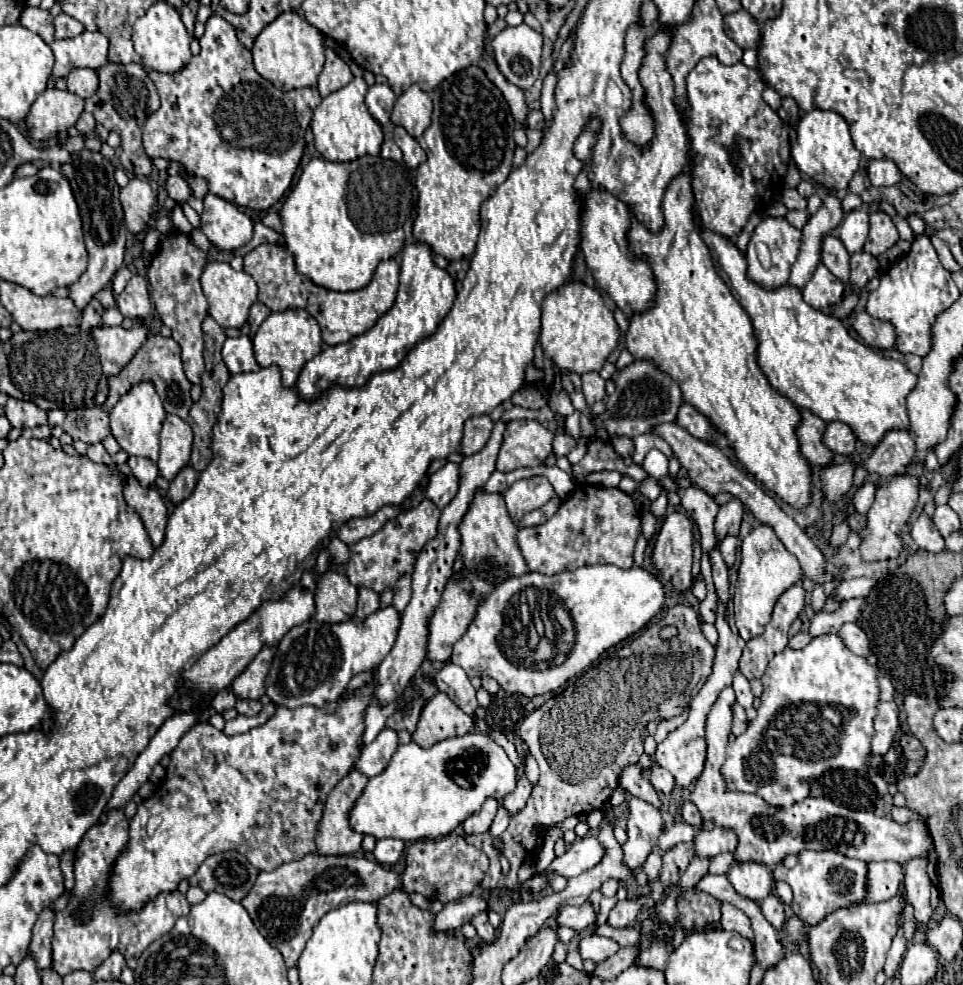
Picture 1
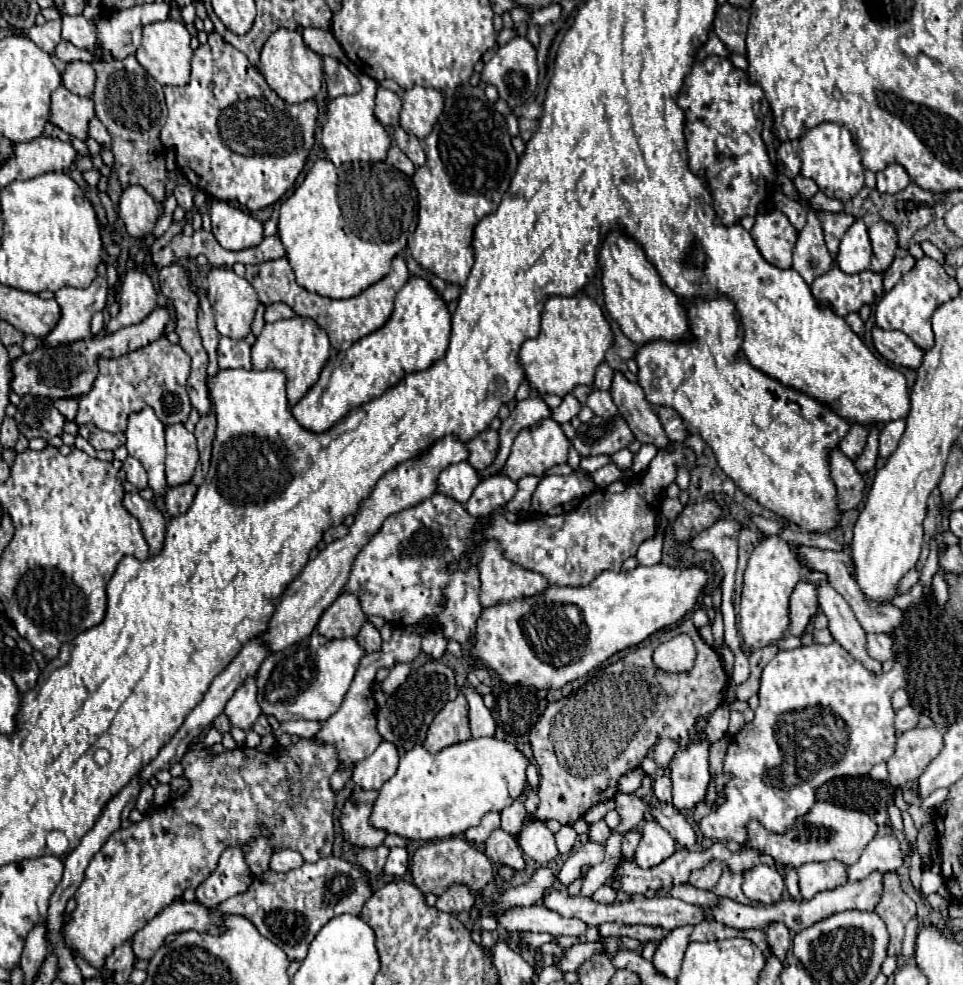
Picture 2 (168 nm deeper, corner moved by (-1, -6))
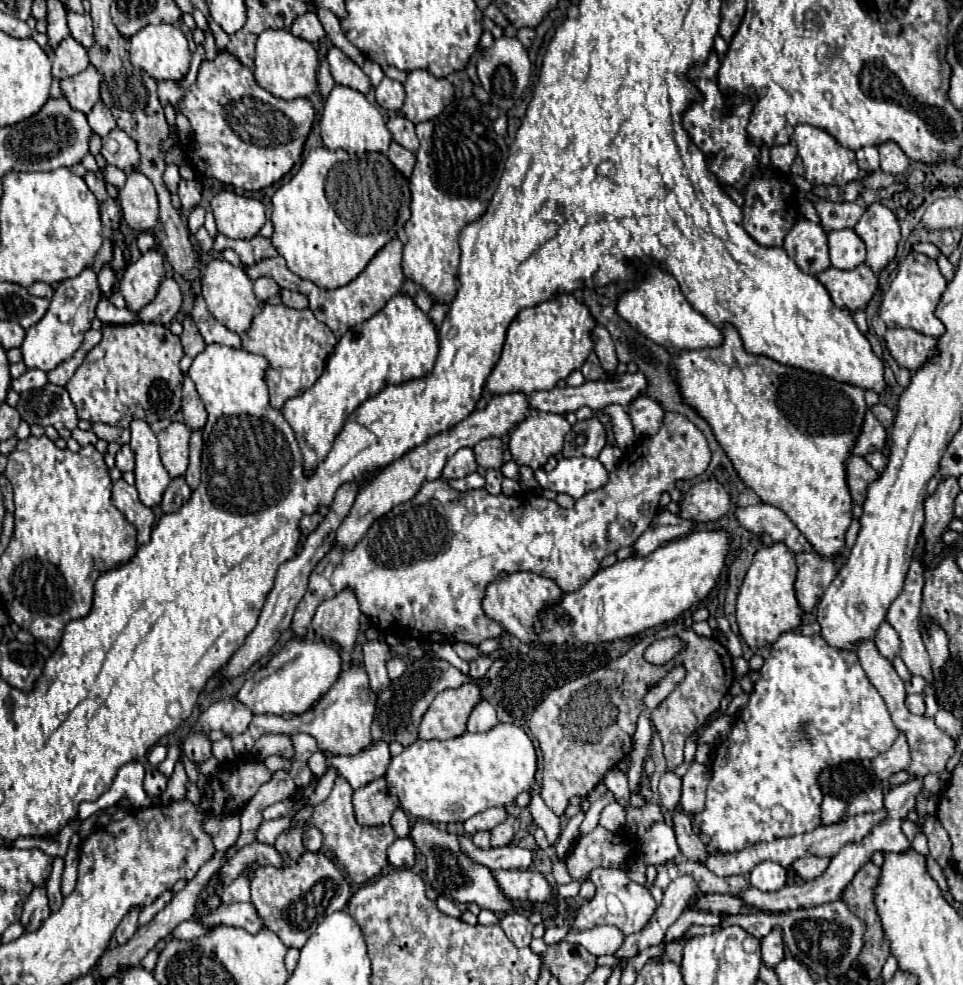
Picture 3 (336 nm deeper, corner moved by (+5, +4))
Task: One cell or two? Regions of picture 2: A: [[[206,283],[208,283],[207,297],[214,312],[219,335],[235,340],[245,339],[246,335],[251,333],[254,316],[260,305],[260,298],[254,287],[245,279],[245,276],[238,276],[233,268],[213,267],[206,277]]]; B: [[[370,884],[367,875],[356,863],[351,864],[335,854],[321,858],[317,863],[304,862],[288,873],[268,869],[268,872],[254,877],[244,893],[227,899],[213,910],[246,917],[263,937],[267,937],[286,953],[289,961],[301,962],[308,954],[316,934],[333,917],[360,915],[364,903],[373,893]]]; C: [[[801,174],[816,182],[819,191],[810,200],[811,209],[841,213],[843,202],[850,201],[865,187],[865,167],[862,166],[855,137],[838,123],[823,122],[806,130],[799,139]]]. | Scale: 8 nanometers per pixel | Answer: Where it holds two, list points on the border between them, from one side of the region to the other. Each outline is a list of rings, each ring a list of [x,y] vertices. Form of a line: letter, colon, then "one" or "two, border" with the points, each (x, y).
A: one
B: one
C: two, border (819, 191), (831, 197), (842, 202)

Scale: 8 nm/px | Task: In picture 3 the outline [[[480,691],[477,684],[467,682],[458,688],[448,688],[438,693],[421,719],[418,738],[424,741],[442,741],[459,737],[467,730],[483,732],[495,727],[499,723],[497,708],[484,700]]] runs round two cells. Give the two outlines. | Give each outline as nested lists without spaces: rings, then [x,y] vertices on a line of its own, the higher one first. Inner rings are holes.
[[[473,682],[438,693],[421,719],[418,738],[442,741],[467,731],[467,722],[475,704],[482,700],[481,690]]]
[[[482,698],[475,704],[474,709],[470,713],[467,730],[471,732],[489,731],[491,727],[495,727],[498,723],[497,708]]]

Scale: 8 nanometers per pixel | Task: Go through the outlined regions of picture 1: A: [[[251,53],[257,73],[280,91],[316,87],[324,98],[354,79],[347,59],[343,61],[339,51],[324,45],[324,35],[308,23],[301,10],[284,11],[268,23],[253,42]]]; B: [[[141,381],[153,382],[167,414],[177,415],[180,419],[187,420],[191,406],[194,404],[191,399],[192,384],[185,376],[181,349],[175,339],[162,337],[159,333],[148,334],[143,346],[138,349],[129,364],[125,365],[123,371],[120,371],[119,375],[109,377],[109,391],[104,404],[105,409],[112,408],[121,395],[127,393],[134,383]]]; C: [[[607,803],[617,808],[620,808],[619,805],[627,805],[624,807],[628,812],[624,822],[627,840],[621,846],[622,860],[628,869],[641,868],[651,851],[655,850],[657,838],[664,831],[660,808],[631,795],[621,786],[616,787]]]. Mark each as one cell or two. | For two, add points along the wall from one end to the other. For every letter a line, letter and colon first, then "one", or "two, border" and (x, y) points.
A: two, border (326, 47), (323, 51), (325, 60), (318, 74), (316, 86)
B: one
C: one

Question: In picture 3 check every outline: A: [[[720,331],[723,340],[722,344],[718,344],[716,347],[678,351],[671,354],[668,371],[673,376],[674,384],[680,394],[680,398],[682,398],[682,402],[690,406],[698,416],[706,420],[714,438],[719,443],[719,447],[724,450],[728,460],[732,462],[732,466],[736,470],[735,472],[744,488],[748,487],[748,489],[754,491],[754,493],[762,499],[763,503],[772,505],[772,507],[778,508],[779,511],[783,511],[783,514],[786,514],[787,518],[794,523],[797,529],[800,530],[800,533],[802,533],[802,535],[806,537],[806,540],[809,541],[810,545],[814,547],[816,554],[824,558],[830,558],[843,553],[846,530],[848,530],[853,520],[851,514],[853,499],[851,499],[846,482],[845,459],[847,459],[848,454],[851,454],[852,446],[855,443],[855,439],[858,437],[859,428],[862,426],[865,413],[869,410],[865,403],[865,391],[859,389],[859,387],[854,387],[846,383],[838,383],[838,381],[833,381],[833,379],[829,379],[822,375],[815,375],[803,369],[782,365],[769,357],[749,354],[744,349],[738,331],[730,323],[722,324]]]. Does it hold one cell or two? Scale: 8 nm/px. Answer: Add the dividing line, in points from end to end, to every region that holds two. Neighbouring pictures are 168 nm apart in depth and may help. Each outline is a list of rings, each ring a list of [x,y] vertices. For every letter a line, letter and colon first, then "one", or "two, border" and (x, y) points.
A: one

